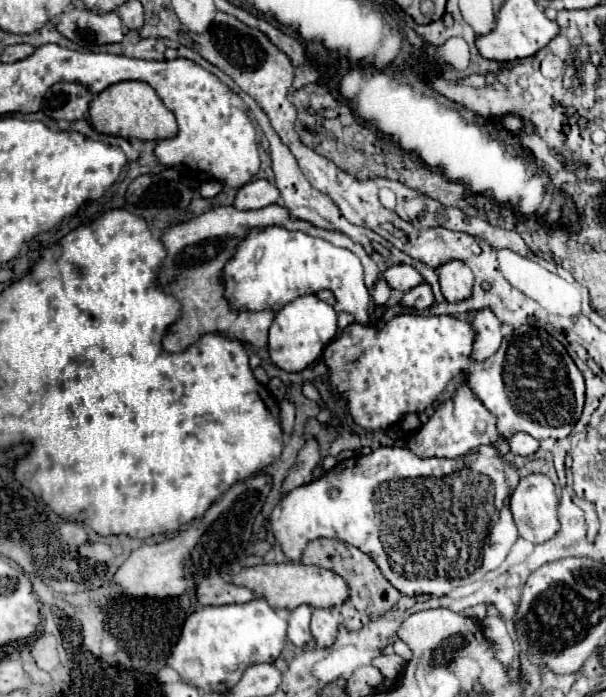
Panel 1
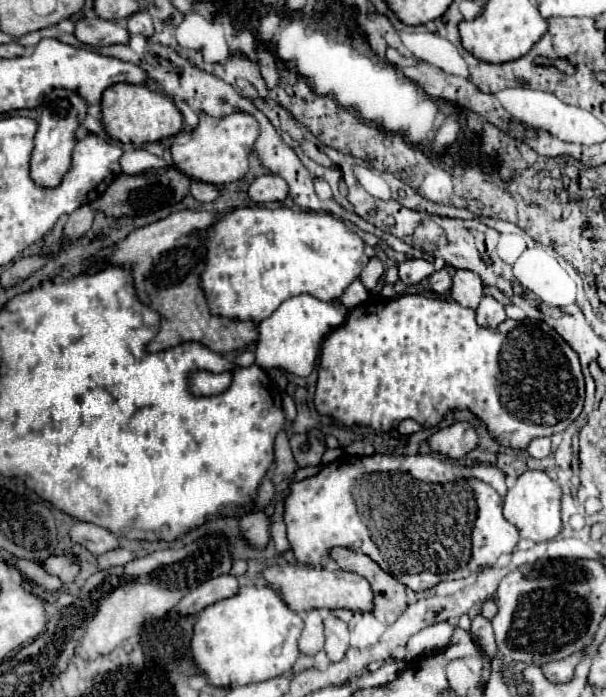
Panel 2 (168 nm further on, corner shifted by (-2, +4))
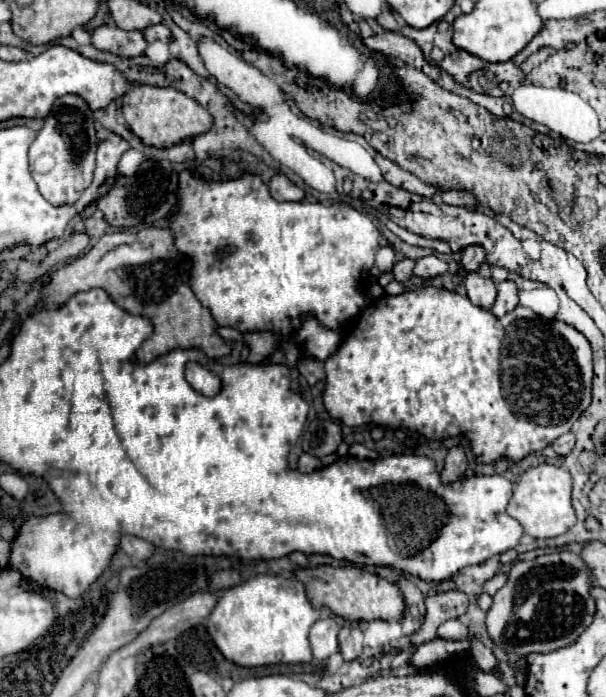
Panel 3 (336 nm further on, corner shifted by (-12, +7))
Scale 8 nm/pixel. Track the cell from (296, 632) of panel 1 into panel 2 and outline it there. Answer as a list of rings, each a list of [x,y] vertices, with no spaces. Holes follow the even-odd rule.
[[[316,610],[306,612],[304,616],[304,630],[300,636],[300,652],[314,656],[324,648],[324,626],[322,626],[322,618]]]

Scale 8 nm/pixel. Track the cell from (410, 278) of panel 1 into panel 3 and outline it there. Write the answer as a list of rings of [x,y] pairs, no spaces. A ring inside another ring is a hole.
[[[438,255],[422,257],[416,261],[416,267],[414,267],[414,275],[422,277],[422,279],[432,279],[432,277],[438,277],[446,271],[448,271],[448,263],[444,259],[440,259]]]

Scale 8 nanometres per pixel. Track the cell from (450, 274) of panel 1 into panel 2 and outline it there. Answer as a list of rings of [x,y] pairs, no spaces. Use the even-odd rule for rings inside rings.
[[[456,270],[454,272],[454,284],[452,284],[452,298],[466,308],[476,308],[484,296],[484,284],[478,274],[470,270]]]

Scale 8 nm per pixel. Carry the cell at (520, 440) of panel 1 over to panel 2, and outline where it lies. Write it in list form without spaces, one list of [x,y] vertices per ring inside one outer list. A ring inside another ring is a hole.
[[[534,438],[530,442],[530,446],[528,446],[528,454],[532,458],[546,458],[552,452],[554,452],[554,448],[552,448],[552,440],[550,438]]]

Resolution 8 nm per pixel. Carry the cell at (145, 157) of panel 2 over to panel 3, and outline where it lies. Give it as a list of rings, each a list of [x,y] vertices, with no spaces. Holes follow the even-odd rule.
[[[128,149],[128,151],[122,155],[120,163],[118,163],[120,175],[134,175],[134,173],[138,171],[138,167],[142,165],[142,161],[146,161],[146,155],[144,155],[142,151],[138,151],[138,149]]]

